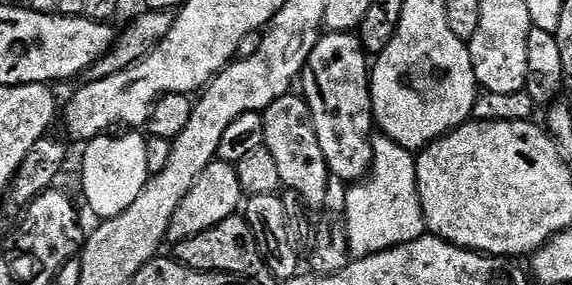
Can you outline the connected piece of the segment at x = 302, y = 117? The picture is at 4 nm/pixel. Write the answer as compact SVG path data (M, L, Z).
M288 94L277 98L264 110L265 146L277 162L277 171L281 173L281 185L288 192L301 194L308 209L315 210L327 200L327 183L333 177L321 154L321 142L317 142L317 130L313 126L313 114L307 101L299 94Z

